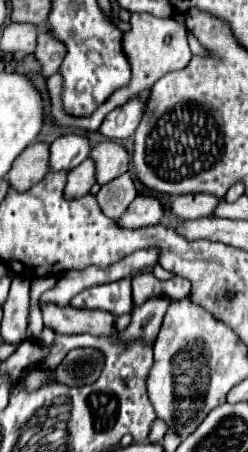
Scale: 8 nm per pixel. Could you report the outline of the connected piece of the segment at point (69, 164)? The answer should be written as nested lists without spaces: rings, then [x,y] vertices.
[[[67,134],[57,138],[49,148],[49,170],[69,172],[79,166],[89,154],[89,140],[85,136]]]

